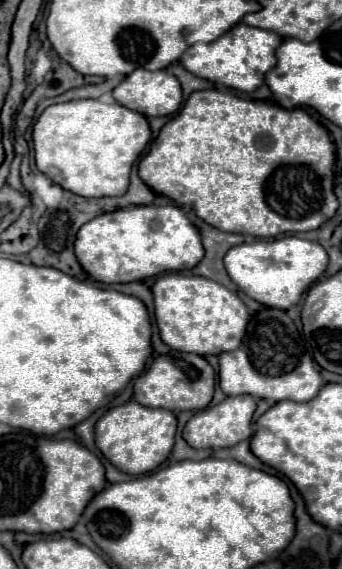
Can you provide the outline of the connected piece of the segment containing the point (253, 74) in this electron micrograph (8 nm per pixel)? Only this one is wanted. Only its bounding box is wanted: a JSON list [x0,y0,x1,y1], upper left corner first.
[181,23,281,93]

